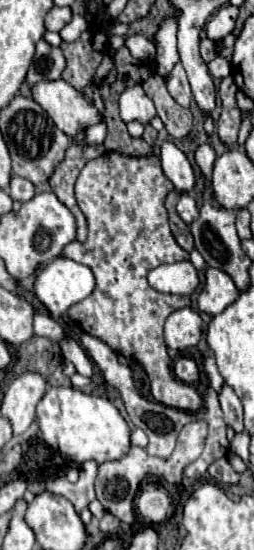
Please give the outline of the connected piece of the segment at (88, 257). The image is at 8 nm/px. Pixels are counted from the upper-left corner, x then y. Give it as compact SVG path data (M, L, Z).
M107 152L89 160L75 184L77 204L89 224L89 238L83 243L71 242L59 256L89 266L97 280L95 290L69 308L69 316L79 322L87 334L103 340L117 354L137 360L149 374L151 394L157 402L197 412L203 406L201 396L189 384L175 380L163 335L165 318L189 306L191 300L189 296L161 294L147 284L151 268L189 260L189 252L175 242L169 230L167 210L163 206L169 190L173 190L171 180L163 174L157 156L133 158Z

